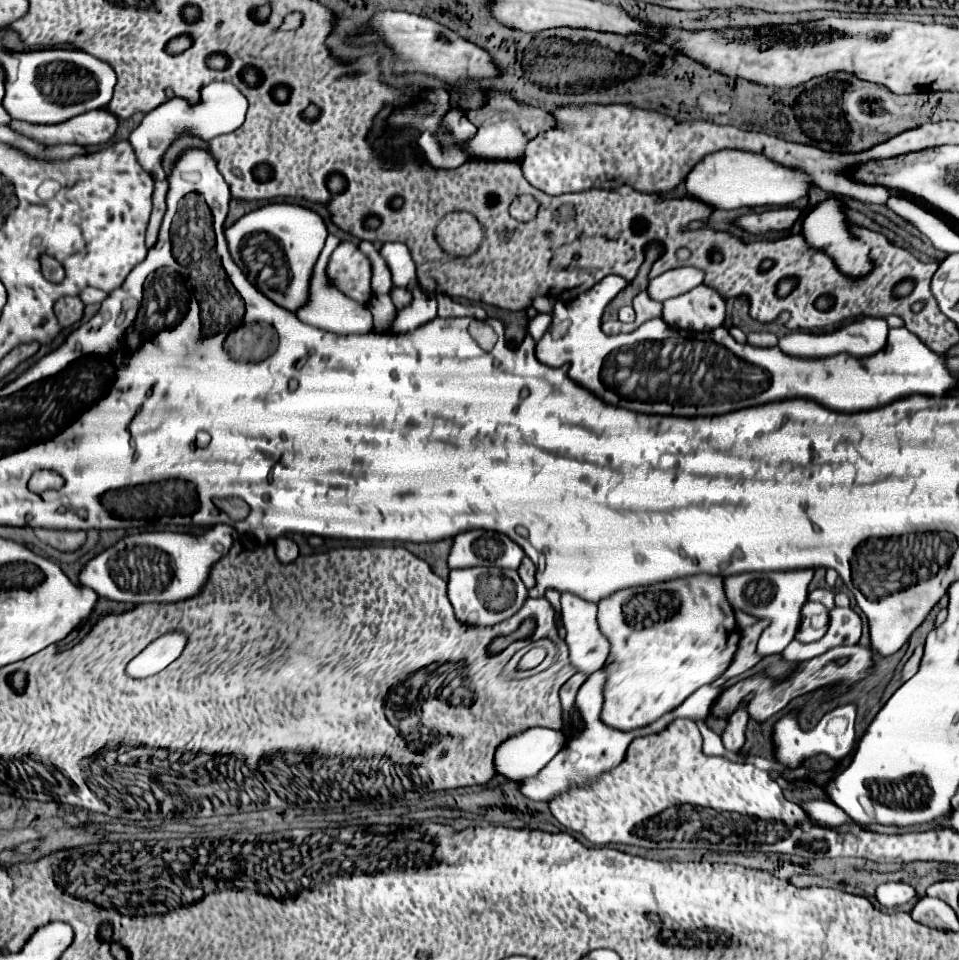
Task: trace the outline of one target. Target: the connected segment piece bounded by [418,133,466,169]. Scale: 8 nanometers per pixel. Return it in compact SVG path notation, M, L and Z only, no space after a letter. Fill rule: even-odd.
M422 133L418 139L418 145L426 153L428 163L432 163L432 167L436 167L436 169L440 169L440 167L442 169L458 169L466 159L464 153L460 153L456 147L454 149L440 149L430 133Z

